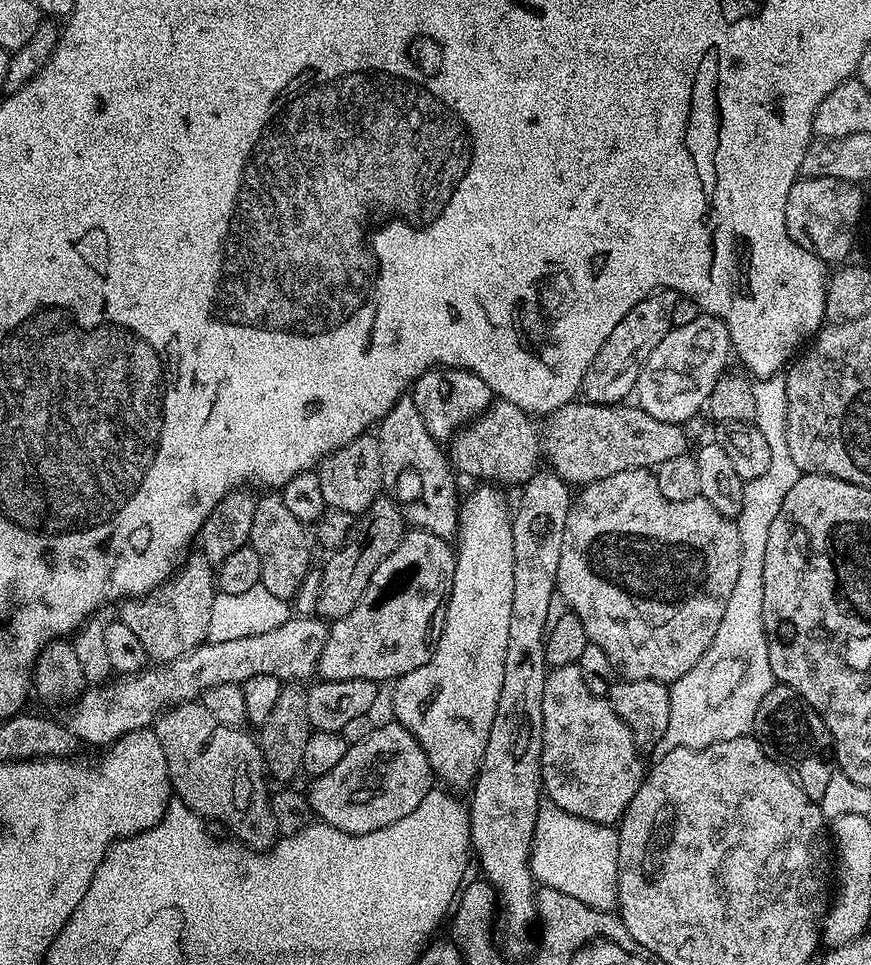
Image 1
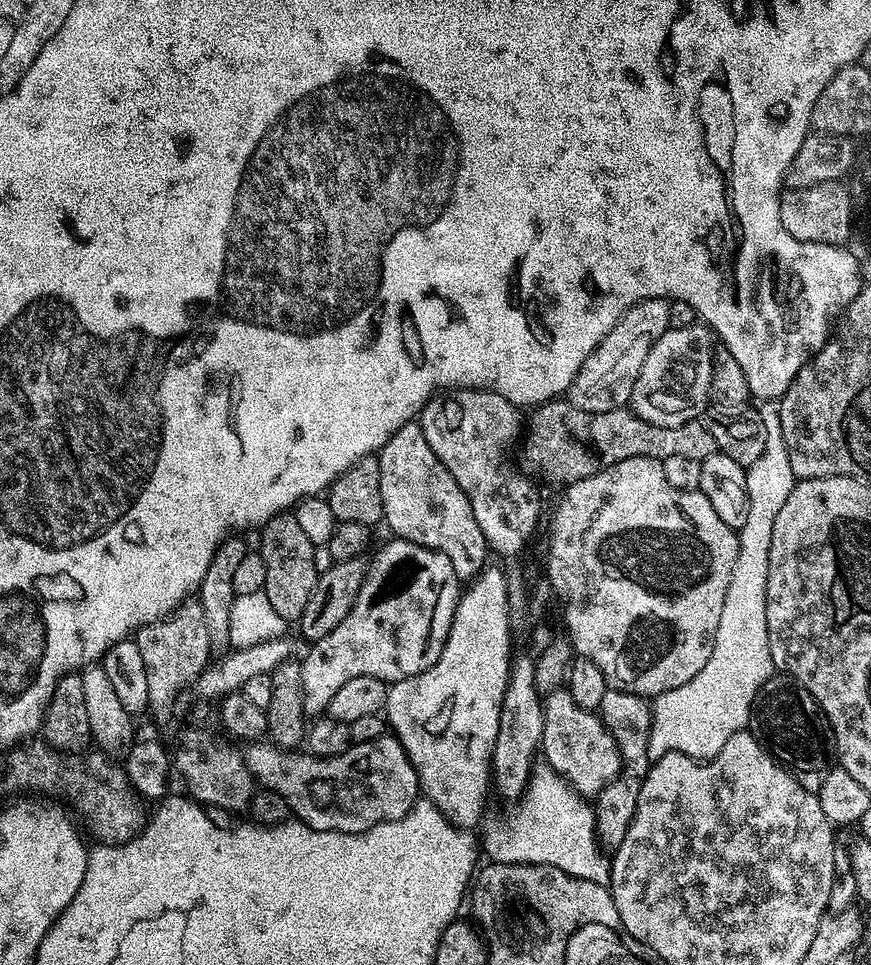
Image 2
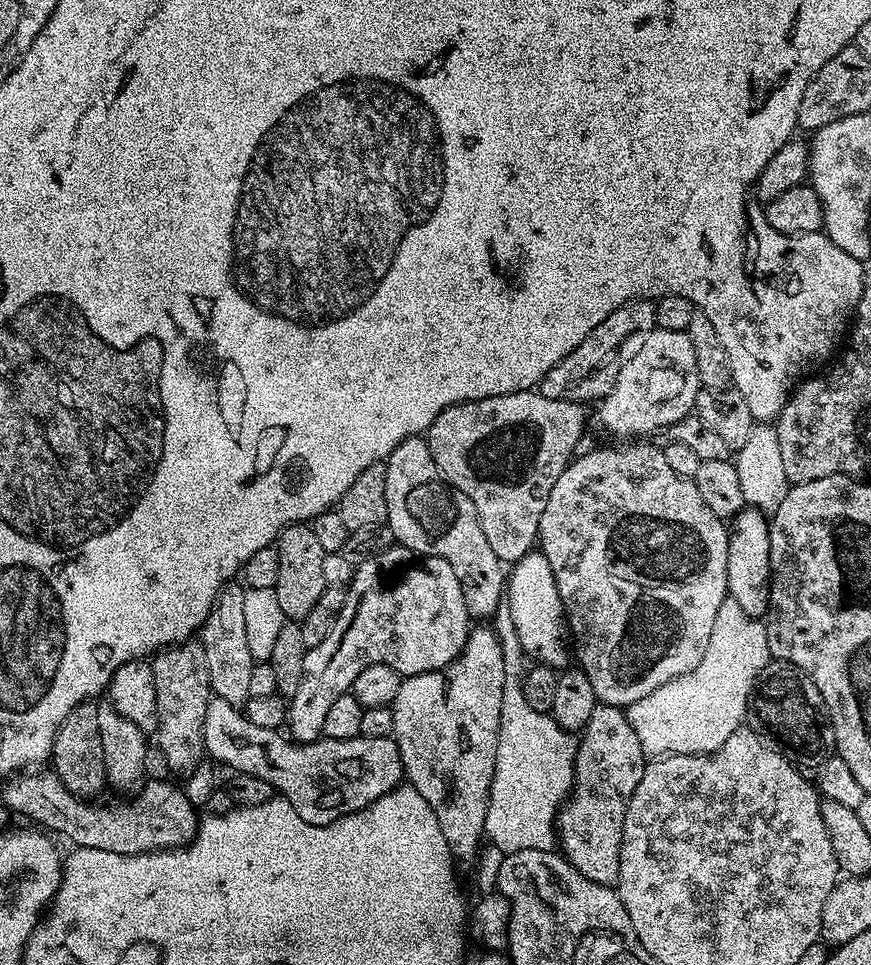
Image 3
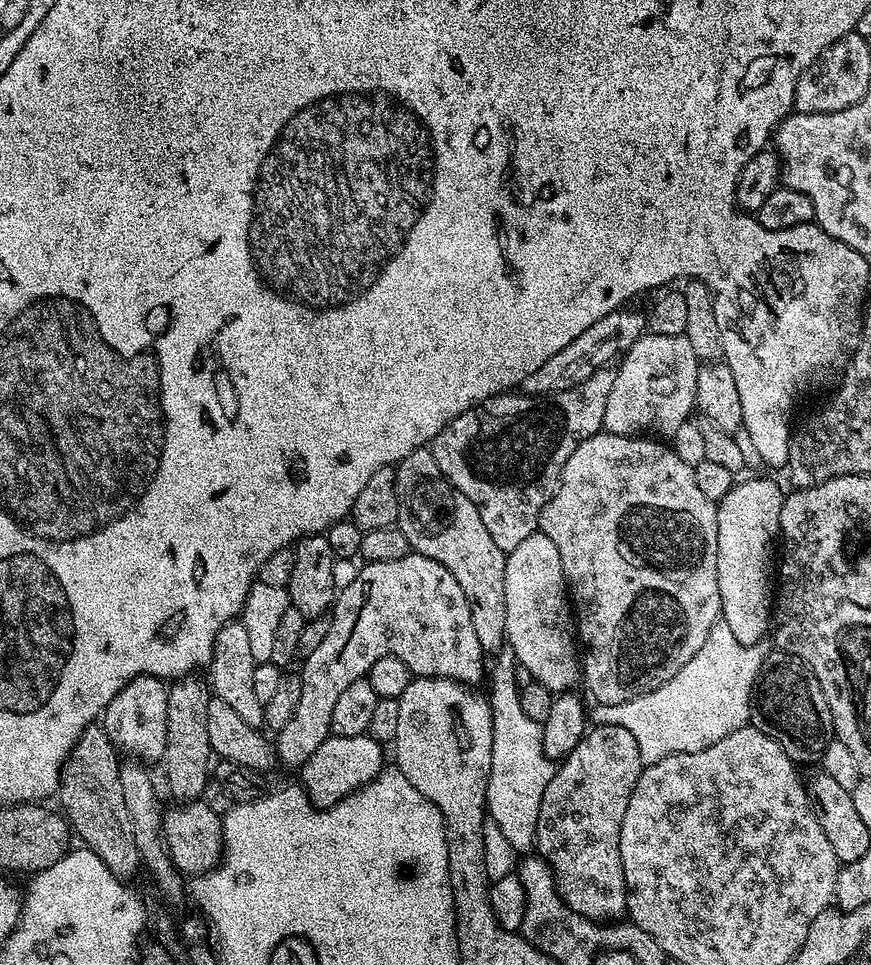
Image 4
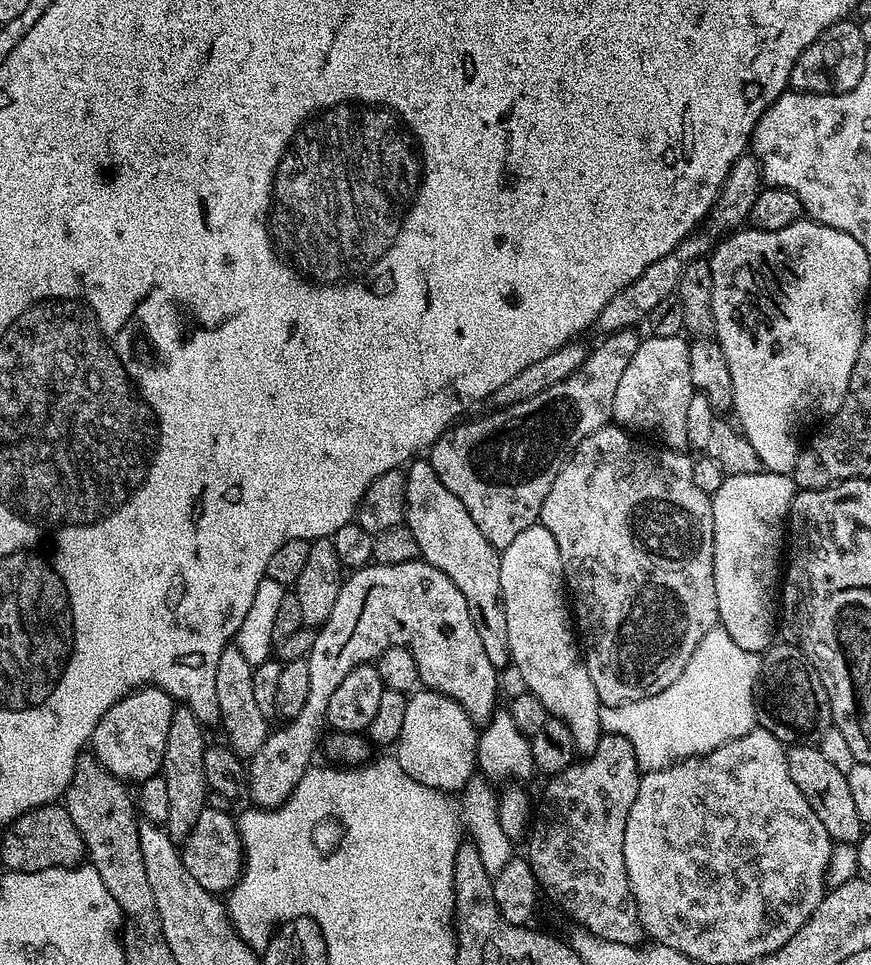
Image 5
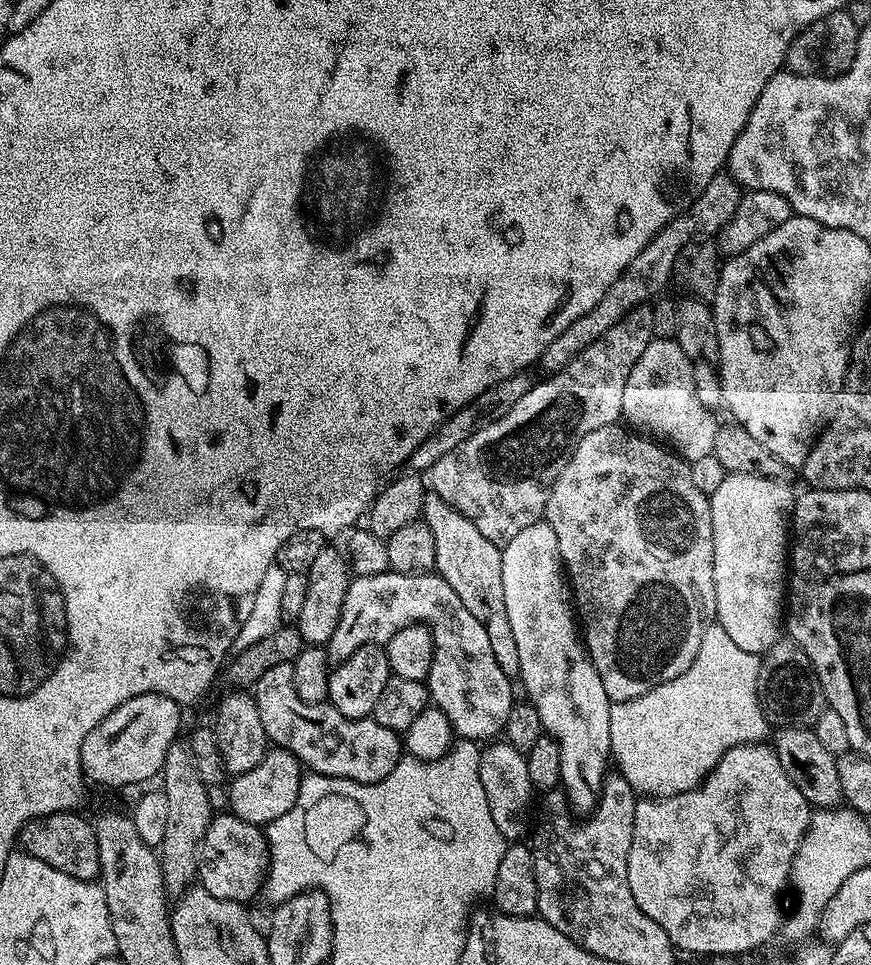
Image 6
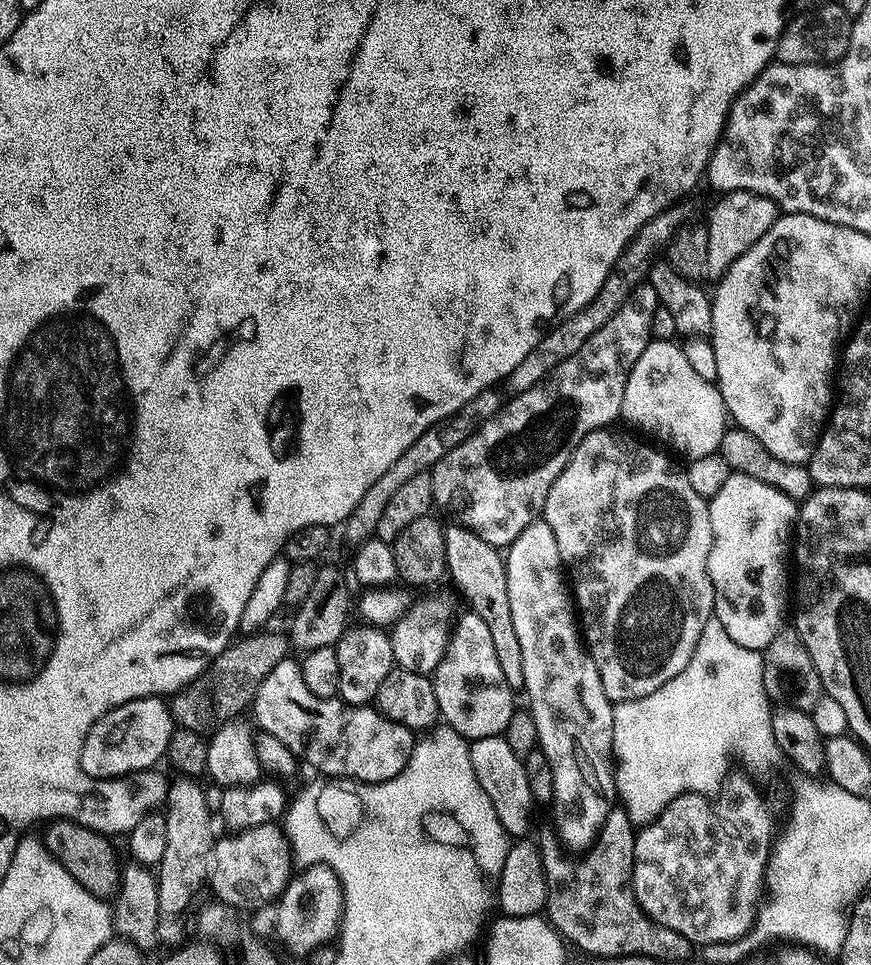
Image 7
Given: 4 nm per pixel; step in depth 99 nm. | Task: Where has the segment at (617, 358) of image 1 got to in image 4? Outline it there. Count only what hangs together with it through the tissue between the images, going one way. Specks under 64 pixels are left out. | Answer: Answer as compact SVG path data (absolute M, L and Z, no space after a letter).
M617 310L606 314L606 318L594 322L590 330L582 330L582 334L578 334L578 338L570 342L570 346L562 346L558 354L546 358L546 362L542 362L542 366L534 370L534 374L525 378L523 391L529 396L547 398L562 390L570 390L586 382L586 378L590 378L590 374L594 374L597 368L607 365L611 356L619 357L627 352L632 343L640 339L646 328L646 320L641 313L639 316L636 312L628 311Z

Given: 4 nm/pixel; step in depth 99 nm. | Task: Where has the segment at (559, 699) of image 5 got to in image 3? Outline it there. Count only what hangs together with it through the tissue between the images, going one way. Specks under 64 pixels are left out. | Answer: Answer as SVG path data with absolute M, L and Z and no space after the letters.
M533 550L516 561L506 580L506 608L512 611L512 624L516 627L514 636L525 653L537 652L539 663L547 664L553 670L569 667L570 648L564 645L564 636L556 621L556 611L559 613L562 608L560 591L556 588L556 576L543 551Z

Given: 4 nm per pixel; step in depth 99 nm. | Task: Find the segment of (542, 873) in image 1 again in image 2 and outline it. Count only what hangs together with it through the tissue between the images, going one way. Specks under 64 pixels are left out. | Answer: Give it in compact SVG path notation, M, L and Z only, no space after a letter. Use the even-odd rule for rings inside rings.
M543 767L529 775L526 784L532 788L532 796L519 797L504 824L504 837L500 844L489 846L487 859L497 864L550 864L579 881L607 885L610 864L606 856L604 860L605 853L598 845L593 805L555 768ZM526 799L528 804L532 804L532 816L526 816Z

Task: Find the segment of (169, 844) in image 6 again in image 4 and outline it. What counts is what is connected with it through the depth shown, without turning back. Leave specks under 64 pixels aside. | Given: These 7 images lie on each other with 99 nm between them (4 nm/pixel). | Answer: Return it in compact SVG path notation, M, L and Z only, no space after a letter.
M189 674L175 681L168 688L166 710L166 750L163 763L168 764L166 775L168 789L180 802L196 802L201 799L204 787L210 784L210 765L214 760L212 739L208 733L208 702L210 688L207 683Z

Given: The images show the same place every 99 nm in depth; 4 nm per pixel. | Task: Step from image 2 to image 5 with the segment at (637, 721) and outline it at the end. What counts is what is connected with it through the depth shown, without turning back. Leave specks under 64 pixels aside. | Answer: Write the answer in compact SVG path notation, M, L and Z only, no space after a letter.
M601 735L592 751L571 763L564 772L547 777L548 785L535 805L527 837L526 859L532 865L536 882L545 897L549 896L570 919L581 924L583 931L606 942L639 945L642 938L640 916L628 888L624 835L630 806L638 794L642 769L636 760L634 748L625 736Z

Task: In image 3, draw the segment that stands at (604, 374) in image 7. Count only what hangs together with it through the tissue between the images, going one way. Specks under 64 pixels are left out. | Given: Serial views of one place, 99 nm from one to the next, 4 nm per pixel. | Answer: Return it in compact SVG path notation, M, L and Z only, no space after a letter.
M536 390L511 392L450 407L428 427L428 449L438 470L447 483L462 490L462 494L474 502L486 542L490 542L494 554L498 554L505 565L515 565L533 551L540 535L542 510L546 510L546 502L550 502L550 490L554 490L554 482L558 482L562 470L573 459L576 443L584 432L584 408L583 403L551 400Z

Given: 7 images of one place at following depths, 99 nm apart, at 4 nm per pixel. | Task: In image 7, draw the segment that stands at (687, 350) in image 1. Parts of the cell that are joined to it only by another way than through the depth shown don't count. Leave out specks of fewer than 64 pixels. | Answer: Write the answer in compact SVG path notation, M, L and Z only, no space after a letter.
M653 340L642 350L630 370L620 416L626 423L657 436L665 449L673 448L688 460L717 455L722 434L730 424L719 387L696 373L683 347L671 340Z

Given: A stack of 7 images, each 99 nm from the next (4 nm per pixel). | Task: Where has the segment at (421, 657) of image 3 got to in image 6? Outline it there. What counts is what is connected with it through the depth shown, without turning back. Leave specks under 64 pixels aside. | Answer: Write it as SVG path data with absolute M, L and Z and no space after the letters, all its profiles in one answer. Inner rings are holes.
M391 570L382 574L355 577L346 590L346 602L342 602L342 618L338 618L338 626L334 626L334 634L328 639L326 651L329 661L339 665L350 658L360 647L367 644L387 645L398 630L411 624L425 624L432 632L432 661L428 667L428 694L431 703L441 708L450 722L453 733L462 740L492 742L503 733L506 718L510 718L510 710L514 703L512 697L513 681L502 674L502 666L494 659L490 647L490 638L482 627L482 622L462 606L458 594L450 590L450 582L446 582L439 574L423 572L407 576ZM269 747L258 766L240 775L233 775L227 785L226 802L231 815L242 818L242 822L267 826L274 823L286 810L298 802L298 790L302 779L300 760L285 748Z

